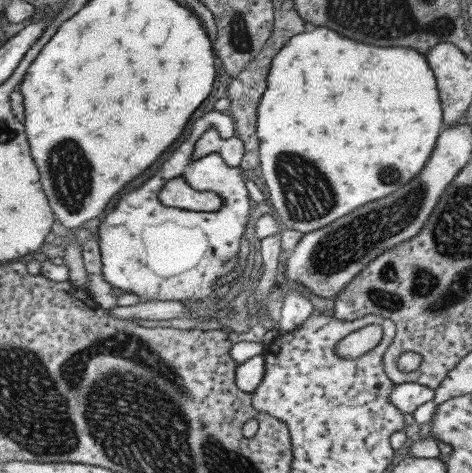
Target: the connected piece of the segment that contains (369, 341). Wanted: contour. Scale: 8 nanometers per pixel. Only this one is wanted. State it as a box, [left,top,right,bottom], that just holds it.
[336,324,383,359]

